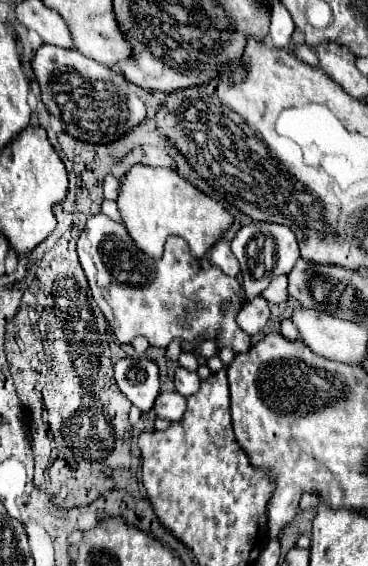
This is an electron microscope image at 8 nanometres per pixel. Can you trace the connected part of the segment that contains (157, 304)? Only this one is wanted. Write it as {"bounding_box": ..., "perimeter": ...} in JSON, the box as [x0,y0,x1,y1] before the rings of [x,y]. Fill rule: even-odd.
{"bounding_box":[78,213,252,353],"perimeter":[[[98,213],[88,219],[78,239],[78,257],[94,301],[120,345],[142,335],[152,347],[166,347],[174,339],[216,339],[218,351],[228,347],[234,353],[244,353],[252,347],[252,339],[236,323],[242,307],[238,281],[224,275],[210,259],[192,257],[184,239],[170,237],[162,257],[152,259],[136,247],[124,223]]]}

